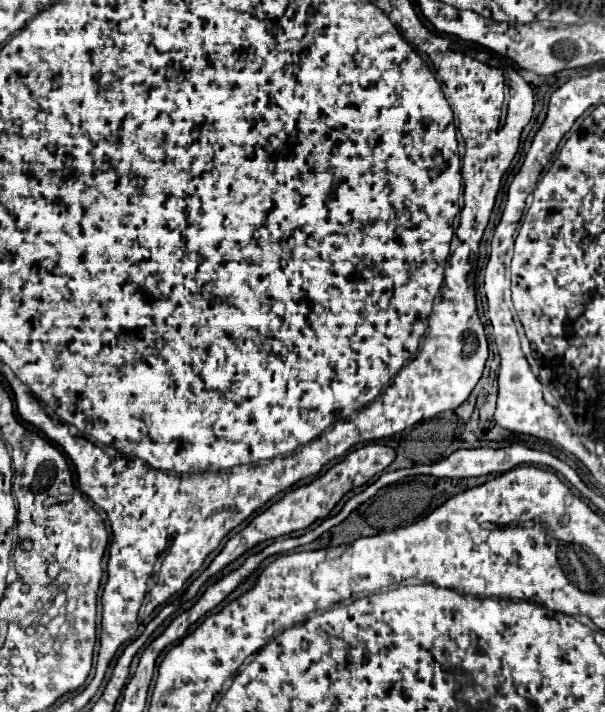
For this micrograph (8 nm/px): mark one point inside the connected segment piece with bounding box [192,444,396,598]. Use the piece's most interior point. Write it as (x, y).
(297, 509)

